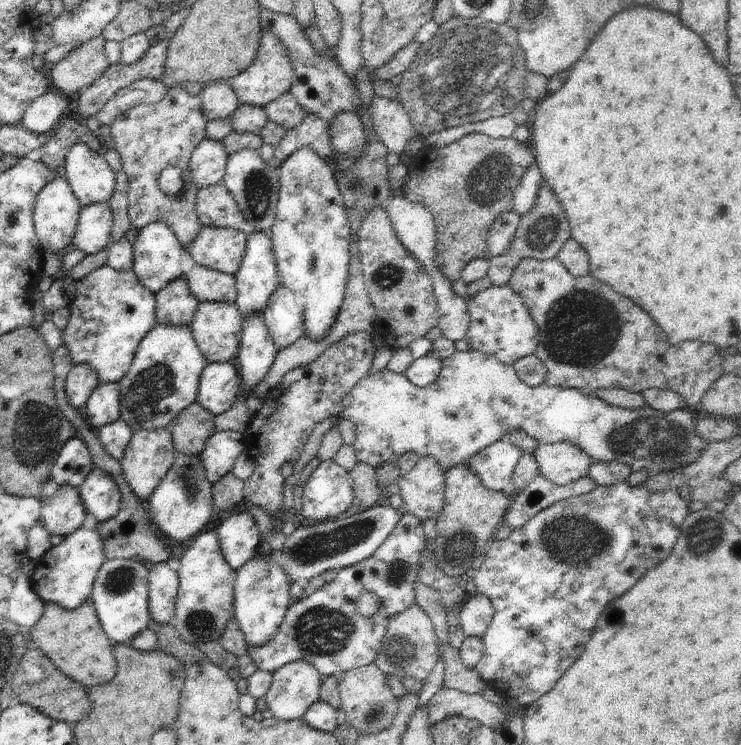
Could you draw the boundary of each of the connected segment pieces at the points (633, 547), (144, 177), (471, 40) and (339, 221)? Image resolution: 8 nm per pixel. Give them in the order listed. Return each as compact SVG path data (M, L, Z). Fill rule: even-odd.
M626 480L609 486L598 485L586 495L556 502L524 526L514 529L506 540L492 542L483 563L472 576L477 594L486 595L495 610L481 638L484 650L475 669L486 687L515 705L490 702L480 693L468 694L442 687L426 704L430 726L444 718L462 715L493 729L506 720L508 712L524 714L584 654L604 608L624 596L646 572L670 556L689 513L689 502L682 498L680 488L656 493L644 484L632 487Z
M172 87L158 103L140 104L130 108L110 124L110 136L114 140L116 151L120 153L122 170L129 177L127 212L131 227L140 231L148 227L148 224L157 221L166 222L185 251L202 229L195 208L199 189L193 182L189 163L196 146L206 138L208 123L207 117L203 114L203 101L200 94L190 96L185 88Z
M453 17L445 24L440 25L438 31L428 42L421 44L417 51L414 61L411 66L402 74L402 83L398 86L399 102L405 107L405 110L410 116L412 125L415 127L419 136L424 138L429 135L440 133L450 129L451 127L458 127L468 123L476 123L488 119L489 117L502 117L508 113L512 114L520 109L521 102L525 100L525 83L528 74L527 67L525 66L525 55L523 49L520 47L517 40L517 31L504 25L496 25L495 23L488 23L481 19L462 19L461 17Z
M303 147L294 152L279 168L279 202L274 225L269 234L273 243L276 267L281 284L298 296L305 309L305 334L314 341L321 341L338 317L343 304L349 276L349 245L352 228L334 171L312 148Z

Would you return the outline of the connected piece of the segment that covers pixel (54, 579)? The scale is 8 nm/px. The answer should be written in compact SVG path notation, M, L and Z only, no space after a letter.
M81 525L38 559L29 578L32 589L45 604L54 602L67 610L78 608L90 597L98 572L106 561L103 545L103 537L97 528Z

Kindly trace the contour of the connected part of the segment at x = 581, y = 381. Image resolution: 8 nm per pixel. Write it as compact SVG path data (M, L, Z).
M557 257L547 259L546 261L540 261L535 259L522 260L514 270L510 281L507 283L519 298L524 302L524 305L529 309L529 312L533 315L535 324L538 328L539 344L535 353L535 356L546 366L547 380L545 384L550 387L561 387L564 389L577 389L580 390L584 396L595 395L597 391L601 389L625 389L632 393L644 393L649 389L671 389L677 394L680 394L689 408L697 409L697 405L701 400L701 397L712 387L712 384L719 380L723 374L722 361L724 358L720 356L718 347L713 343L704 343L700 340L683 341L678 345L669 344L668 336L666 332L663 332L657 323L644 311L640 306L636 306L630 298L626 298L622 294L619 294L606 282L600 282L593 275L587 275L576 279L571 276L571 273L562 265L562 262Z

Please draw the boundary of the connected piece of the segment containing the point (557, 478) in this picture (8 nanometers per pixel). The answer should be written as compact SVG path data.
M567 441L540 442L532 454L539 473L556 485L566 485L583 478L593 464L586 452Z

